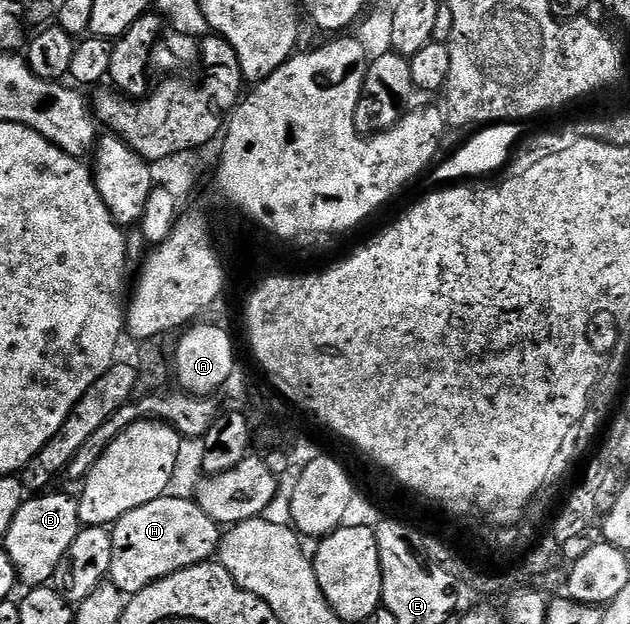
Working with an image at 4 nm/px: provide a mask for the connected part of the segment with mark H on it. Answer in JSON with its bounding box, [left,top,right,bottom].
[108,495,223,597]

